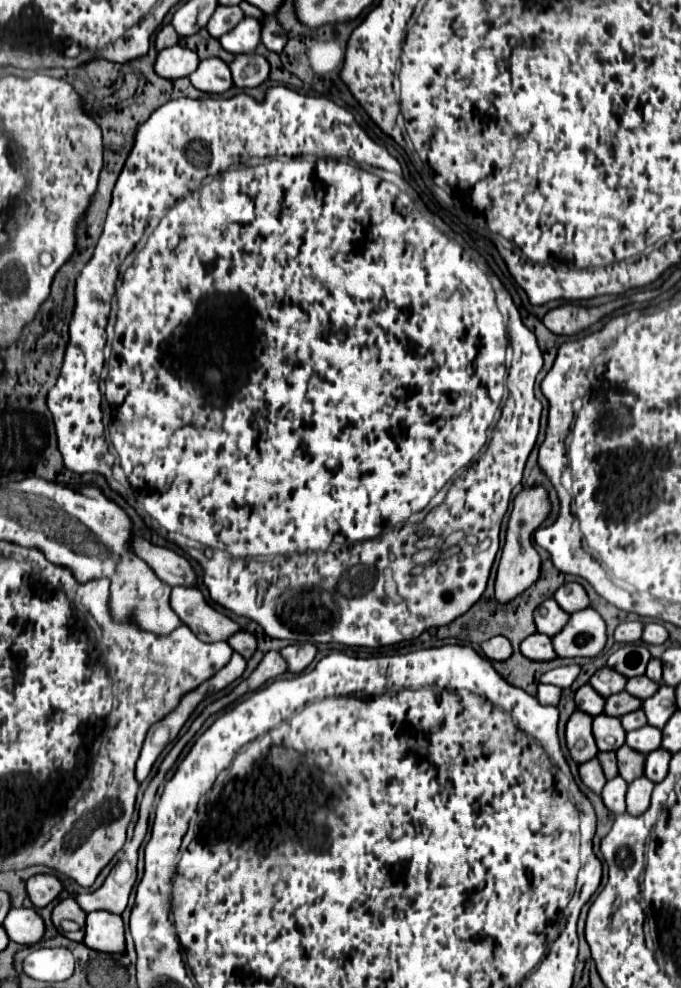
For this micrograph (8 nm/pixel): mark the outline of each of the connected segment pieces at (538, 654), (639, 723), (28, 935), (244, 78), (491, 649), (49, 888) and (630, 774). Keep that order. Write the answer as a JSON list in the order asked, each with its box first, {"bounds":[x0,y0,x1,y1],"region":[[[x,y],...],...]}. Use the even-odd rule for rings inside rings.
[{"bounds":[520,633,556,661],"region":[[[534,633],[526,637],[526,641],[520,645],[520,651],[524,657],[532,661],[550,661],[556,659],[556,651],[552,649],[552,639],[544,633]]]},{"bounds":[620,709,648,731],"region":[[[642,709],[632,711],[632,713],[624,715],[624,717],[620,717],[620,721],[622,721],[622,725],[624,725],[624,729],[626,729],[626,731],[640,729],[640,727],[644,727],[644,725],[648,723],[648,721],[646,721],[646,715],[644,715],[644,711],[642,711]]]},{"bounds":[2,909,44,945],"region":[[[12,909],[2,925],[8,937],[20,945],[36,945],[44,937],[44,919],[36,909]]]},{"bounds":[230,55,270,87],"region":[[[238,55],[230,63],[230,71],[236,87],[258,87],[266,81],[270,65],[262,55]]]},{"bounds":[480,637,512,661],"region":[[[492,637],[492,639],[484,641],[480,647],[482,647],[484,655],[492,661],[506,661],[512,655],[512,645],[506,637]]]},{"bounds":[26,875,64,907],"region":[[[34,875],[28,879],[26,883],[28,887],[28,895],[30,901],[36,907],[46,907],[48,903],[52,903],[64,889],[62,881],[56,875]]]},{"bounds":[618,745,646,783],"region":[[[622,745],[618,751],[618,769],[620,769],[620,777],[624,777],[628,783],[632,783],[634,779],[644,775],[644,761],[646,755],[630,749],[628,745]]]}]

